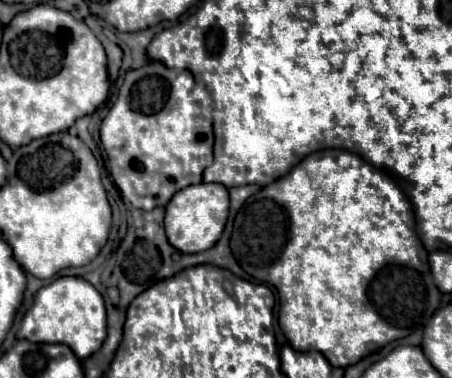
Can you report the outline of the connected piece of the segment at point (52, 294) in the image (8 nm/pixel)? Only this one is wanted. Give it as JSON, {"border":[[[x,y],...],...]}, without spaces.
{"border":[[[59,277],[41,287],[33,297],[33,305],[21,319],[19,329],[21,339],[29,339],[33,343],[65,343],[73,349],[73,353],[77,353],[79,359],[95,353],[103,345],[105,335],[107,317],[103,297],[83,277]]]}

